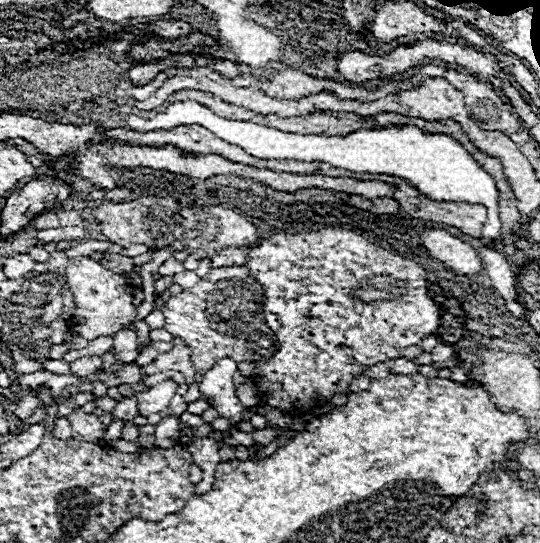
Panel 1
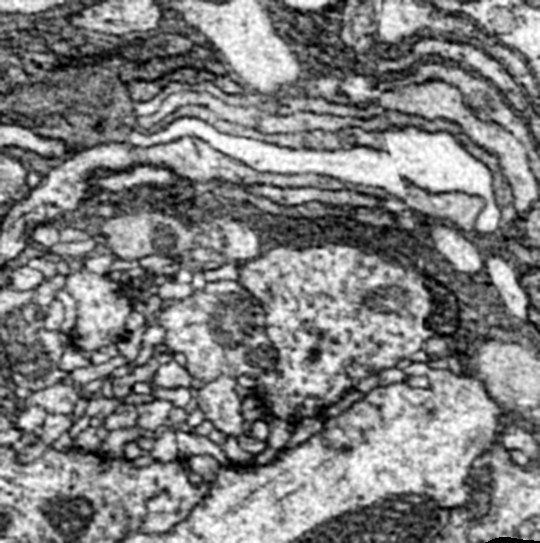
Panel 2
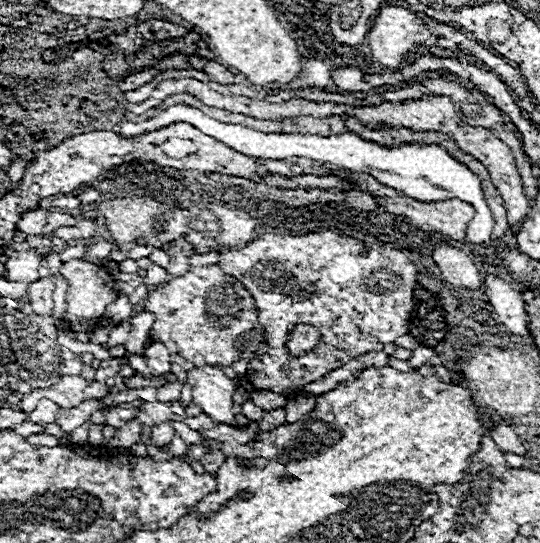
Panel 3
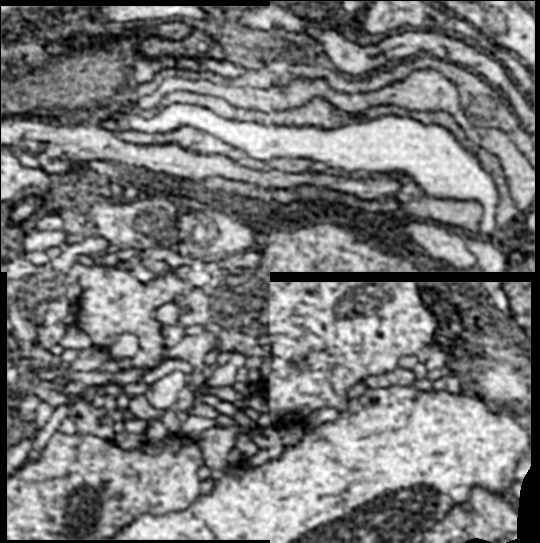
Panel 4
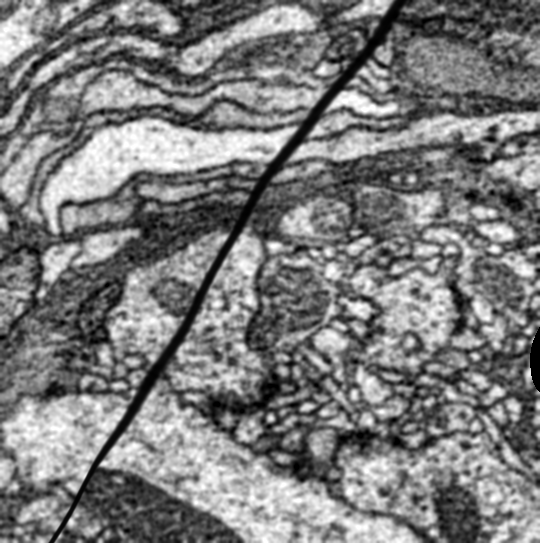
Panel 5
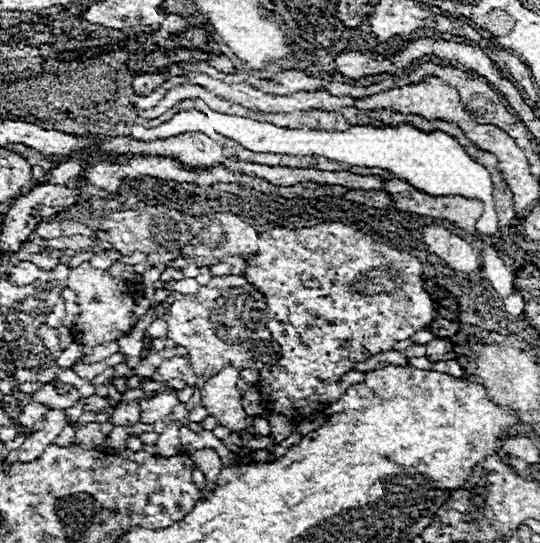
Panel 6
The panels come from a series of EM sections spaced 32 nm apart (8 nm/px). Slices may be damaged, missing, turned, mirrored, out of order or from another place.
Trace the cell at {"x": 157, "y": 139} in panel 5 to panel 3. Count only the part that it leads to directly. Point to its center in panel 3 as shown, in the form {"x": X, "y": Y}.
{"x": 427, "y": 172}

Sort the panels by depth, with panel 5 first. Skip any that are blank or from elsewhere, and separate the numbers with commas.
5, 4, 1, 6, 2, 3

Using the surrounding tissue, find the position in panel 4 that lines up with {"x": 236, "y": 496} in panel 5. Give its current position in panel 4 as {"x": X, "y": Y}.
{"x": 283, "y": 513}

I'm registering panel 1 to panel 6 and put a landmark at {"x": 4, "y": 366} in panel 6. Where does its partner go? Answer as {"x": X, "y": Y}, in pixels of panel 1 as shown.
{"x": 1, "y": 359}

